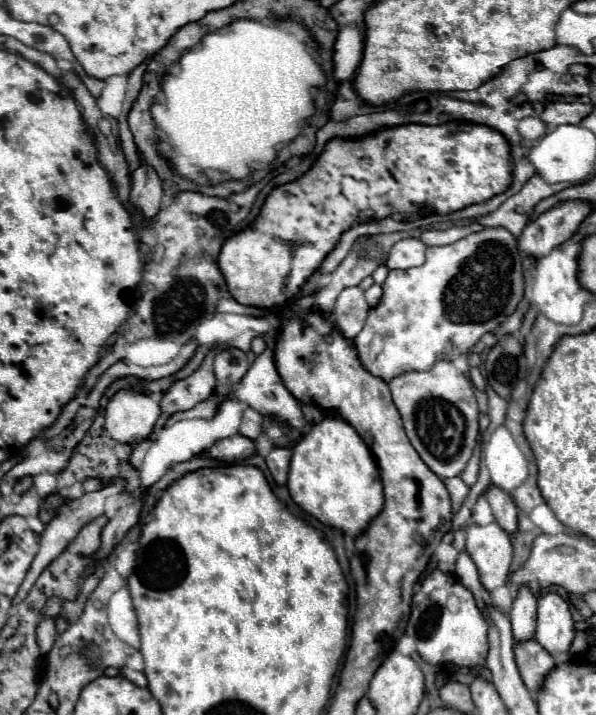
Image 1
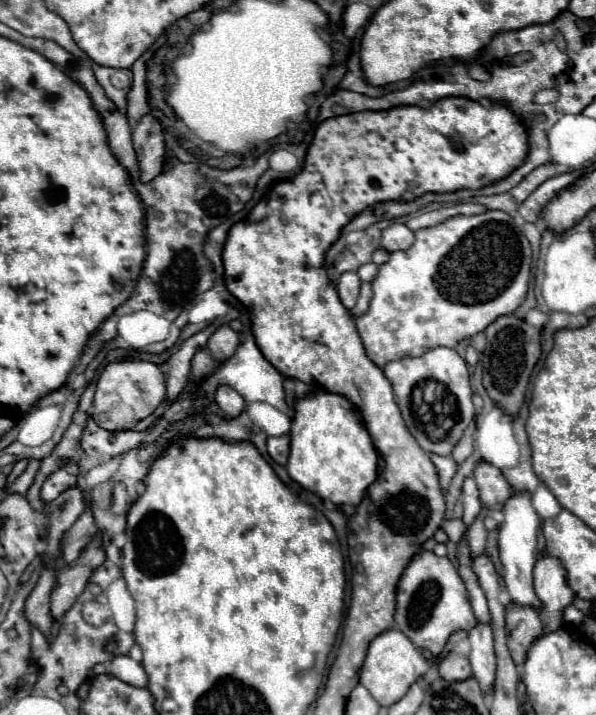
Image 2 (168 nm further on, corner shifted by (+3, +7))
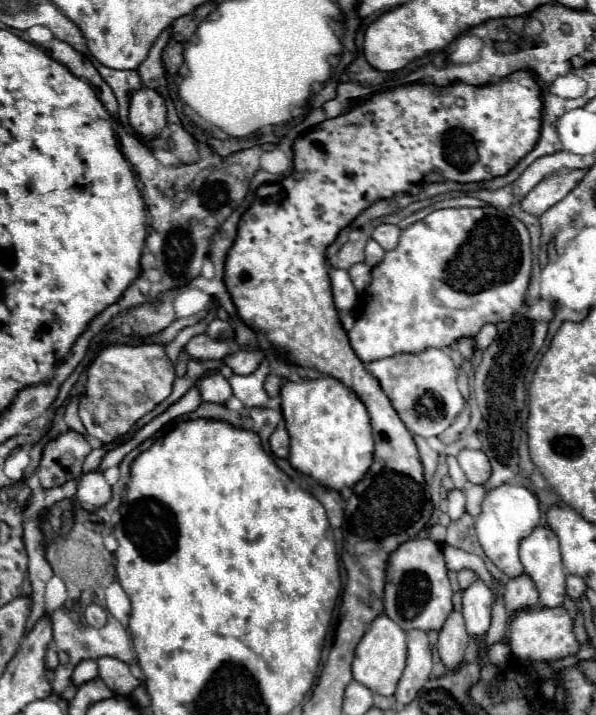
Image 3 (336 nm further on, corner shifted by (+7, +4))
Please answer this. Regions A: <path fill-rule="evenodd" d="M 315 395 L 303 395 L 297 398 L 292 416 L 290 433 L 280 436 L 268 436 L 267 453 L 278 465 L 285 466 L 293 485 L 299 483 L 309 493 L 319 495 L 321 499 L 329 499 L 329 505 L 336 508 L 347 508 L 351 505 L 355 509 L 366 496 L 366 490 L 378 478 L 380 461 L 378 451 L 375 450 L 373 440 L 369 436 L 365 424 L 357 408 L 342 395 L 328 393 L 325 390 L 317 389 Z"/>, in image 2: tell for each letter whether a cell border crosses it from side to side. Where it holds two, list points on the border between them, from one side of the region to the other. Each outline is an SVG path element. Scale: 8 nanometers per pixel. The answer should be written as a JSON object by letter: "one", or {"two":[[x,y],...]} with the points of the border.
{"A":{"two":[[288,434],[289,452],[285,466]]}}

